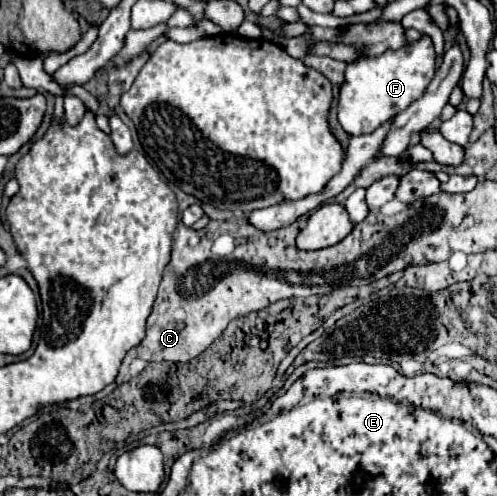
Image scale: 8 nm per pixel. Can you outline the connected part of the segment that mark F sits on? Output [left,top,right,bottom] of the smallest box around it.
[338,34,436,136]

